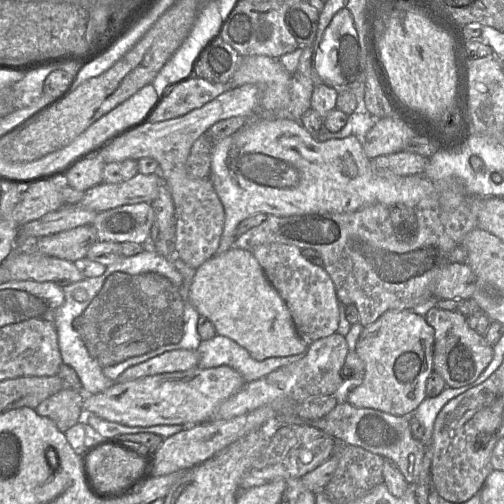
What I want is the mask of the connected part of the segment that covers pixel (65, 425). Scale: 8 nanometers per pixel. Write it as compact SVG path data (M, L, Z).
M62 389L41 402L35 411L52 420L63 434L83 420L83 391Z

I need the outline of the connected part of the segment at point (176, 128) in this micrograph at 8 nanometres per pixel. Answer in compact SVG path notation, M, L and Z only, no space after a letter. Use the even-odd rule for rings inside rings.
M257 84L231 88L183 116L162 122L148 122L116 139L100 153L105 164L144 157L154 158L159 163L159 174L171 193L175 210L175 257L193 269L216 255L223 234L225 211L209 179L193 179L189 176L186 161L192 145L220 120L260 115L263 112L260 108L262 95L263 91Z

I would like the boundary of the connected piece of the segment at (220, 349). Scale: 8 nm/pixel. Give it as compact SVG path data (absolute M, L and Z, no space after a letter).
M216 334L210 340L200 342L197 367L202 369L229 366L236 370L245 383L256 381L269 373L292 364L306 355L306 351L292 356L271 357L262 361L255 360L249 352L233 340Z

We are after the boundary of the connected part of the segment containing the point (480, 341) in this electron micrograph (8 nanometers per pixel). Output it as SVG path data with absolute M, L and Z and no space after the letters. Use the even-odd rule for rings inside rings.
M435 306L426 312L424 318L434 329L433 370L451 388L460 388L475 381L492 360L493 345L471 329L466 317L458 312Z

